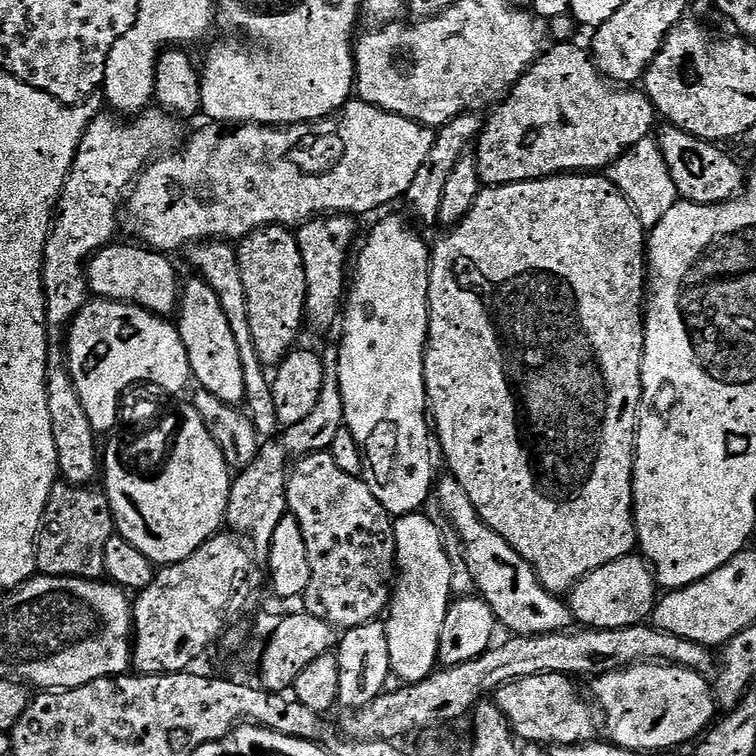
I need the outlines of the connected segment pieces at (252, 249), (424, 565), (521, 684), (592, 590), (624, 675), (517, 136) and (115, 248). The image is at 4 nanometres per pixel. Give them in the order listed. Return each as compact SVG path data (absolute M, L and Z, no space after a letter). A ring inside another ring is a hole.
M283 224L255 228L239 241L236 257L242 270L242 286L246 286L250 334L254 334L254 350L258 350L258 361L261 365L278 366L297 347L300 327L306 324L308 287L296 232Z
M423 511L411 512L393 523L396 539L396 567L398 579L383 621L386 642L392 663L391 675L404 684L417 684L437 671L440 658L442 626L446 626L448 605L454 599L454 560L444 549L440 528L424 516Z
M534 674L530 678L518 678L502 685L495 693L494 699L521 741L541 746L585 744L597 739L597 713L591 703L588 705L584 701L584 696L576 684L579 683L571 676Z
M639 555L623 556L579 580L572 587L566 603L572 610L572 619L584 628L625 628L643 624L651 617L658 599L658 581L649 565Z
M645 662L597 676L591 684L596 695L595 703L598 708L600 703L599 711L602 716L604 711L608 719L611 743L644 754L676 748L679 744L691 745L712 728L717 719L718 705L713 685L704 680L707 679L701 673L680 668L677 664Z
M576 42L553 43L550 47L552 49L549 52L548 49L541 51L540 57L533 64L528 65L528 72L525 76L499 101L501 104L493 110L492 117L490 115L487 117L484 131L480 133L480 138L474 145L474 155L476 157L481 185L517 184L518 182L526 182L527 180L542 180L546 176L592 174L597 170L607 170L611 168L613 162L619 156L626 154L626 150L638 146L638 142L647 140L653 135L652 123L658 120L658 113L656 107L650 102L650 98L645 96L639 87L632 86L627 88L609 80L600 71L600 67L590 55L589 49L587 47L579 48L577 44Z
M113 242L100 249L87 261L88 291L102 300L119 300L136 304L147 312L168 316L177 309L180 286L176 284L176 270L165 253L139 243Z

